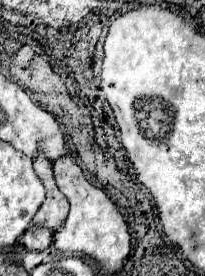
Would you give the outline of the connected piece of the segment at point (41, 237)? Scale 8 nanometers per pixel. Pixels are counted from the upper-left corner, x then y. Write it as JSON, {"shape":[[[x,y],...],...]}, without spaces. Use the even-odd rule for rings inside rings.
{"shape":[[[31,226],[25,236],[21,238],[21,244],[29,252],[43,252],[45,248],[51,246],[51,232],[47,228],[35,228]]]}

